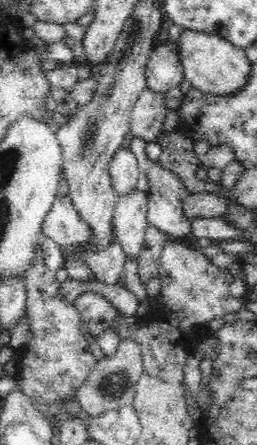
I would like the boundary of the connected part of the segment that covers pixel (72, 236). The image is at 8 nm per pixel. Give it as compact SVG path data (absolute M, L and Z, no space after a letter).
M59 193L51 209L45 214L42 234L62 247L63 257L75 255L74 244L84 246L89 251L87 244L93 239L93 232L79 217L71 198Z

